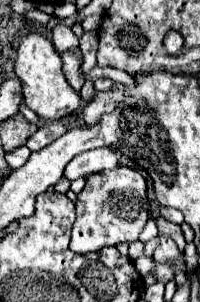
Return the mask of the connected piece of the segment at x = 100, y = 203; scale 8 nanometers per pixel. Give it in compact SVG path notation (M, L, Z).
M119 167L87 177L85 189L77 195L77 219L73 223L69 249L86 254L107 245L133 243L139 239L145 223L151 219L147 201L147 181L133 167Z

